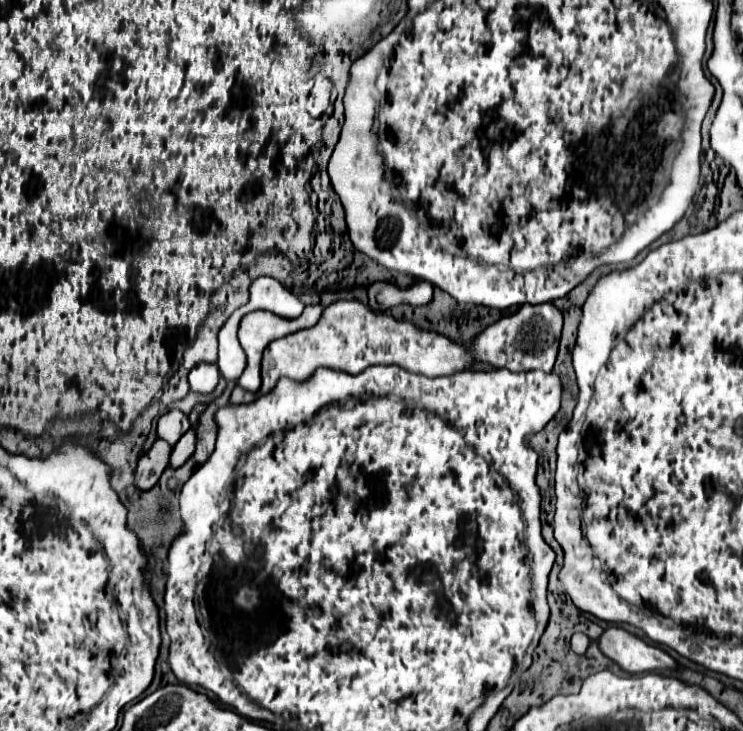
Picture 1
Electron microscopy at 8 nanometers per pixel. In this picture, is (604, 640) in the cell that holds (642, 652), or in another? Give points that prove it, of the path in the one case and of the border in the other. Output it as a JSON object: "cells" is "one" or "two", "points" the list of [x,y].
{"cells":"one","points":[[622,652]]}

